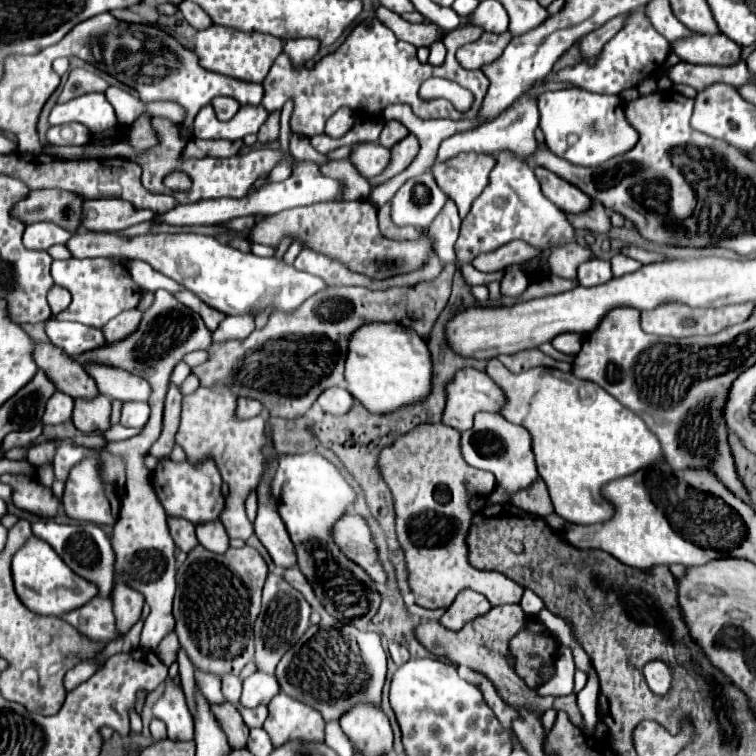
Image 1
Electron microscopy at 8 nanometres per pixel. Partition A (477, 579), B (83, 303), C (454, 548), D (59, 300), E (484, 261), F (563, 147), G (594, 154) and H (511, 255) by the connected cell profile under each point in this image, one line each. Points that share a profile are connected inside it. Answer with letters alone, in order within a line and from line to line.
A C
B
D
E H
F G

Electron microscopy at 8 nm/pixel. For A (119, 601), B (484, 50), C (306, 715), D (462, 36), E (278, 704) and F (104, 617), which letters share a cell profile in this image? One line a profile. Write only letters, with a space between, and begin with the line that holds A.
A
B
C E
D
F

